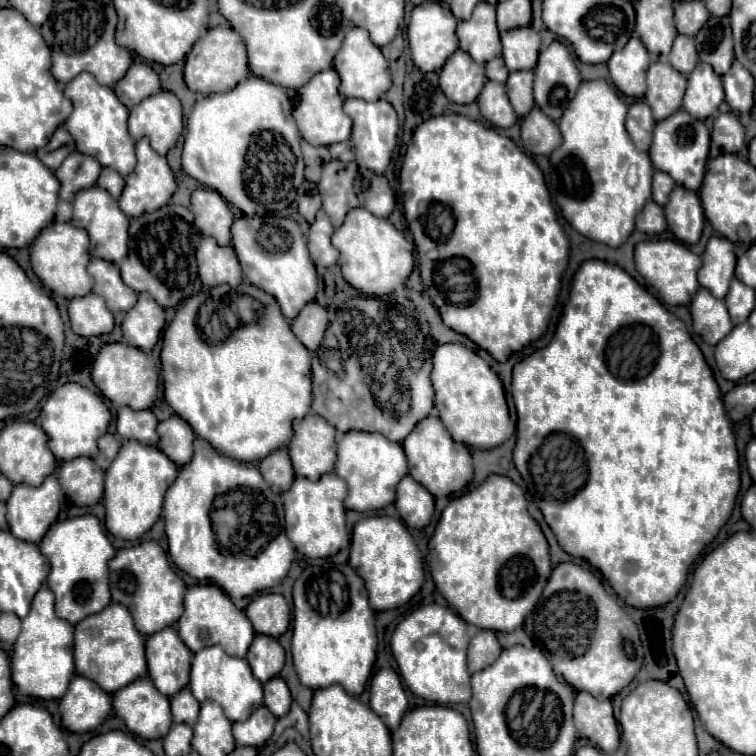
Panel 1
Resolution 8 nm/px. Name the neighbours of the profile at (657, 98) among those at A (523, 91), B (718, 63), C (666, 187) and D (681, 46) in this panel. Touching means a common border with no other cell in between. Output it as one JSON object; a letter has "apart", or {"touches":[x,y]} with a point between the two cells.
{"A":"apart","B":"apart","C":"apart","D":{"touches":[675,68]}}

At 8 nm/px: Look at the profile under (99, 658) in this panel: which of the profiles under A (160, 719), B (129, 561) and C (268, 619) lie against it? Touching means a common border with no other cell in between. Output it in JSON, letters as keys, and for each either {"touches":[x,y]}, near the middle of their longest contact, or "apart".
{"A":{"touches":[129,682]},"B":{"touches":[131,615]},"C":"apart"}

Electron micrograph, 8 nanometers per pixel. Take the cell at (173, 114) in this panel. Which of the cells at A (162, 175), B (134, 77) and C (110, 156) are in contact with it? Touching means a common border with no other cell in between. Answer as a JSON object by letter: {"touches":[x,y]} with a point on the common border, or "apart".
{"A":{"touches":[151,146]},"B":{"touches":[145,98]},"C":{"touches":[128,129]}}

